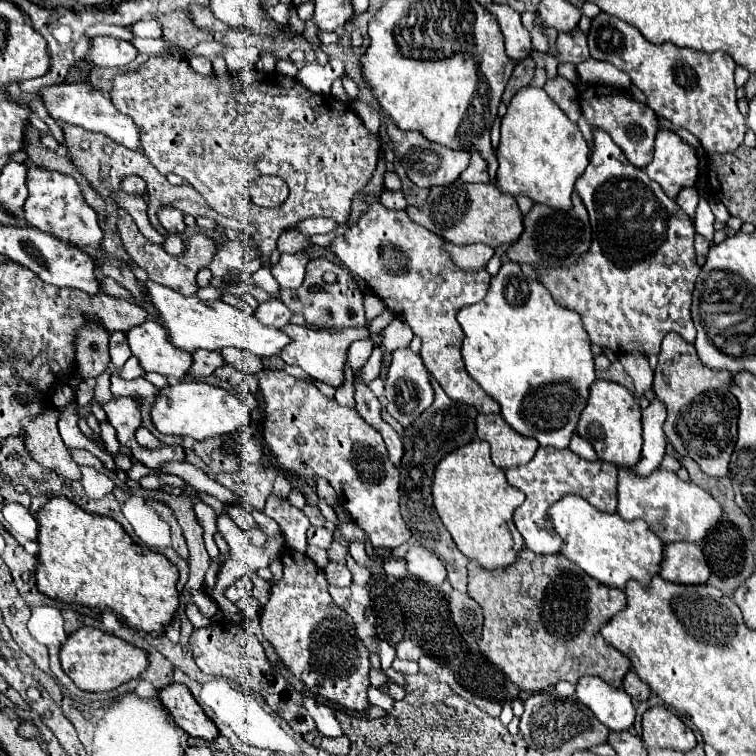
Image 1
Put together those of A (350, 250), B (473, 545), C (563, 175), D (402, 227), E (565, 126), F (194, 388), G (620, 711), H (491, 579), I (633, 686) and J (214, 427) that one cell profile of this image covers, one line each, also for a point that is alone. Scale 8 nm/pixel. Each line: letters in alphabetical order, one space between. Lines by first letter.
A D
B
C E
F J
G
H
I

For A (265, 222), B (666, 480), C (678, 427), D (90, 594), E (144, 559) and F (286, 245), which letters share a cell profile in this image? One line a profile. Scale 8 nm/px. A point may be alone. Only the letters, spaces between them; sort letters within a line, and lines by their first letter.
A
B
C
D E
F

